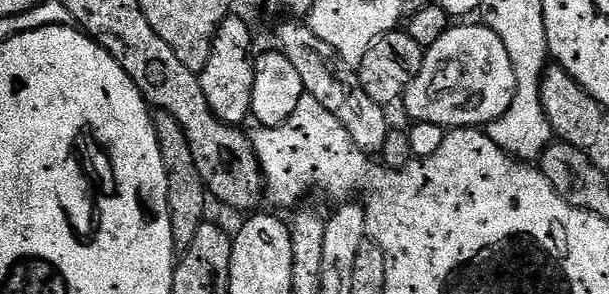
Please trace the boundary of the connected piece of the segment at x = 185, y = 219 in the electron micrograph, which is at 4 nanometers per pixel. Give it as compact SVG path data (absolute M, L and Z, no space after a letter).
M154 111L152 118L155 138L159 142L159 154L163 158L163 170L167 174L167 206L171 210L173 247L184 250L191 246L199 226L206 223L207 189L203 178L199 178L199 169L195 167L191 146L187 146L187 134L183 134L183 126L179 126L179 122L175 122L175 118L166 112Z

